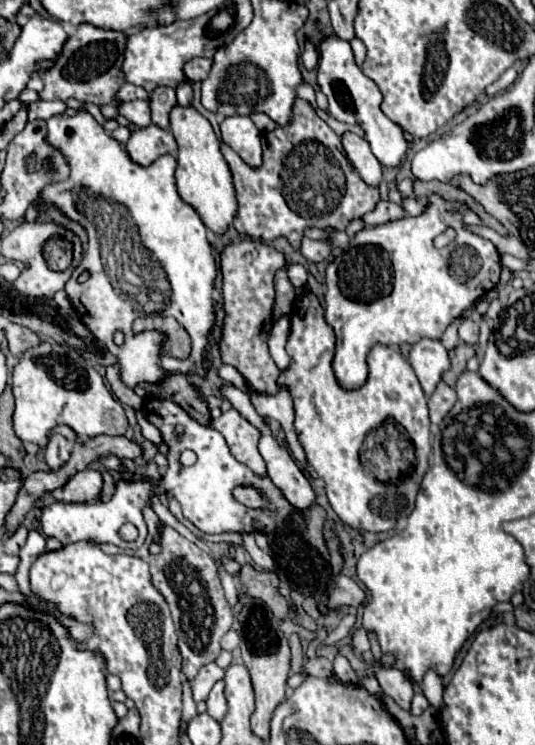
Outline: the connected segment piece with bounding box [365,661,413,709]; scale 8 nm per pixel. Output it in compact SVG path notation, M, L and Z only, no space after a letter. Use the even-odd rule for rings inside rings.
M367 661L365 675L373 675L379 681L379 685L381 685L385 695L393 697L399 707L409 709L411 699L413 699L413 687L411 687L411 681L403 675L403 671L385 669L375 661Z

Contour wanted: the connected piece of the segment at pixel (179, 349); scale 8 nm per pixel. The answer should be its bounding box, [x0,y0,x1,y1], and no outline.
[132,315,191,360]

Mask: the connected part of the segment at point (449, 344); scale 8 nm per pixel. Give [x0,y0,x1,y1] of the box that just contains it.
[441,319,461,349]

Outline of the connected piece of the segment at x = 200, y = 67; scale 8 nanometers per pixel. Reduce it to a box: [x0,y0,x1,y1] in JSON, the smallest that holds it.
[183,57,211,81]

